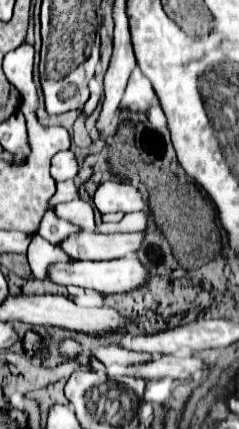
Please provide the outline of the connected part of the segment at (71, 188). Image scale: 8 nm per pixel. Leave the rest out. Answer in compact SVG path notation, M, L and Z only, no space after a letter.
M66 180L66 182L58 182L56 186L56 196L52 198L50 202L50 210L60 204L60 202L68 202L68 200L74 200L78 196L78 190L76 190L76 184L74 180Z

